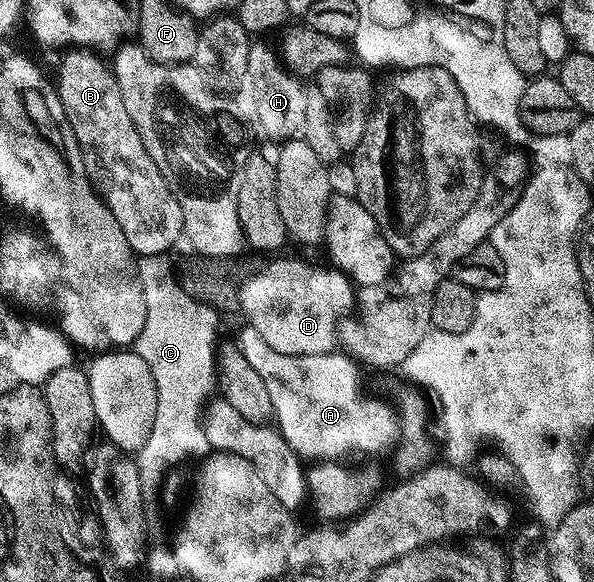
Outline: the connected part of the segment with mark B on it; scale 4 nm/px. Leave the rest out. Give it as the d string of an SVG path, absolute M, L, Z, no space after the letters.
M71 47L61 53L56 87L64 106L66 121L80 146L86 177L100 199L112 210L112 218L120 222L124 238L139 257L169 253L170 247L183 239L180 202L168 190L164 174L152 162L132 117L124 107L114 69L99 53L89 48Z

